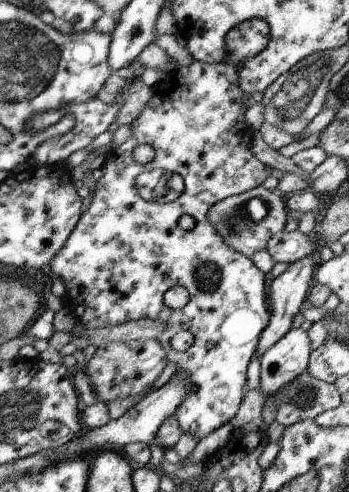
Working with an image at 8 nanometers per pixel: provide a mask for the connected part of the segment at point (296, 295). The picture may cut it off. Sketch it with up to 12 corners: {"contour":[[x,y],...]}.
{"contour":[[316,255],[292,262],[270,284],[270,320],[254,355],[290,329],[308,295]]}

